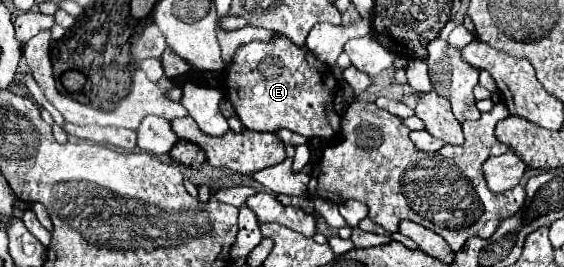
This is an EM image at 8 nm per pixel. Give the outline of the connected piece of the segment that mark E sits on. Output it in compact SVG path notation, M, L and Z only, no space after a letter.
M276 33L276 37L272 37L268 43L252 41L252 43L240 47L236 51L234 61L228 67L228 83L226 85L228 85L226 97L228 97L228 101L232 101L236 115L246 129L266 131L266 133L276 133L278 129L290 129L308 139L312 139L312 137L330 139L336 135L334 129L330 127L326 111L328 111L328 105L334 101L338 81L328 65L324 65L312 53L308 53L306 45L298 47L286 35Z

